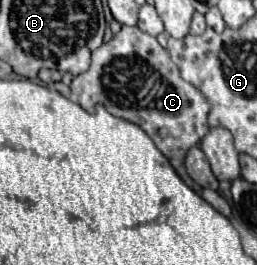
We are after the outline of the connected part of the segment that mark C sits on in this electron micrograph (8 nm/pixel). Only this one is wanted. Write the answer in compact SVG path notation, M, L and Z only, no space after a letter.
M122 26L118 34L92 52L90 68L72 80L70 90L88 112L94 110L96 104L102 104L110 114L138 124L170 160L178 176L200 192L200 186L186 174L184 158L210 130L206 120L210 104L196 86L180 76L180 68L154 36L142 32L138 26Z

